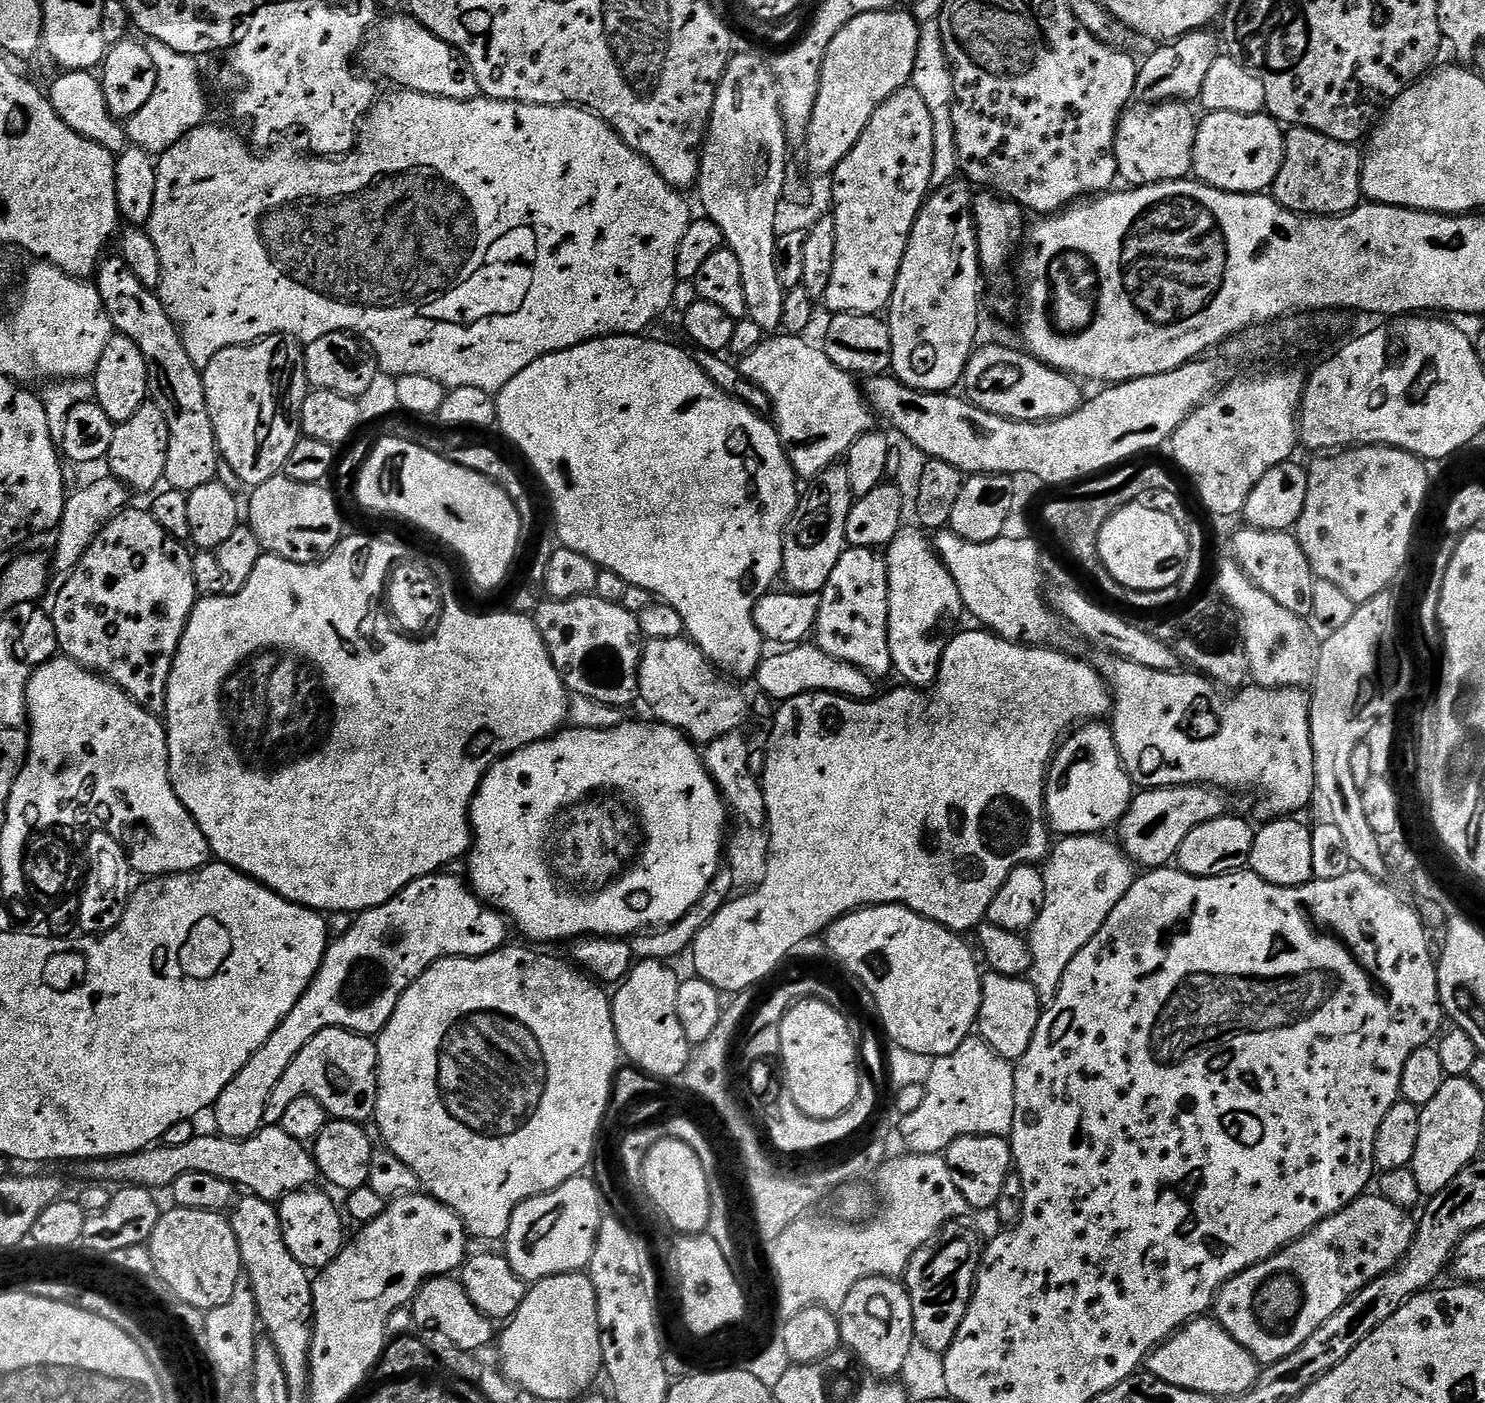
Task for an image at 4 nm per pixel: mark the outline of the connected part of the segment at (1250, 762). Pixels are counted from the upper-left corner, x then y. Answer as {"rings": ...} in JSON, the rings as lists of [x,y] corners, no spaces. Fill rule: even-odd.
{"rings":[[[1120,656],[1103,657],[1098,671],[1112,694],[1110,727],[1124,768],[1137,789],[1169,788],[1203,784],[1209,788],[1253,788],[1264,795],[1256,804],[1261,821],[1288,818],[1316,796],[1314,750],[1310,734],[1312,702],[1304,688],[1261,688],[1244,686],[1237,696],[1223,696],[1209,677],[1188,670],[1159,672],[1146,670]]]}

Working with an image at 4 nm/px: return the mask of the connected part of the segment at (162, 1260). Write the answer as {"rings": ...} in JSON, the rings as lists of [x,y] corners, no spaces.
{"rings":[[[169,1207],[161,1215],[158,1226],[154,1226],[147,1248],[153,1256],[155,1275],[164,1283],[163,1287],[173,1292],[190,1306],[207,1310],[223,1306],[230,1302],[234,1290],[238,1286],[238,1278],[242,1275],[244,1263],[238,1250],[238,1238],[234,1238],[231,1219],[219,1212],[206,1210],[186,1210],[185,1208]]]}

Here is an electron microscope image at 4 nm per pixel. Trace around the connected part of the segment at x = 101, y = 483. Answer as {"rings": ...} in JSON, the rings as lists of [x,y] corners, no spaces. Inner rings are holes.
{"rings":[[[103,474],[97,478],[93,484],[88,484],[85,488],[80,488],[76,493],[69,495],[64,502],[64,513],[60,519],[58,527],[55,529],[56,553],[51,553],[50,564],[53,569],[56,568],[61,574],[67,574],[76,567],[76,563],[86,554],[90,542],[109,520],[113,520],[120,512],[129,507],[128,495],[130,489],[128,485],[123,484],[117,476]]]}

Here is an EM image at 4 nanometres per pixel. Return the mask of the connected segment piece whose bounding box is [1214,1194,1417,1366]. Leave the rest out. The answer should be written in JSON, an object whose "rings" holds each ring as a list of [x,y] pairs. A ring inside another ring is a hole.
{"rings":[[[1365,1194],[1358,1197],[1338,1214],[1323,1220],[1317,1228],[1311,1228],[1300,1240],[1225,1282],[1216,1296],[1215,1320],[1261,1365],[1267,1366],[1286,1358],[1286,1354],[1294,1354],[1294,1350],[1352,1296],[1400,1263],[1415,1238],[1417,1221],[1412,1215],[1409,1209],[1394,1206],[1385,1196]]]}

